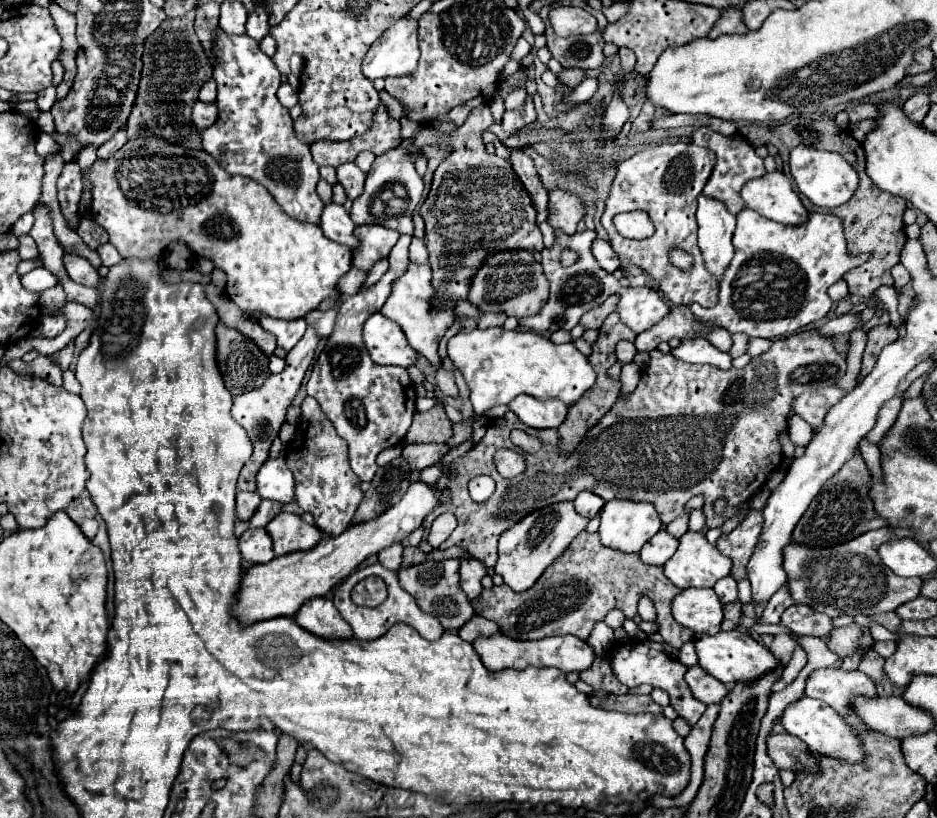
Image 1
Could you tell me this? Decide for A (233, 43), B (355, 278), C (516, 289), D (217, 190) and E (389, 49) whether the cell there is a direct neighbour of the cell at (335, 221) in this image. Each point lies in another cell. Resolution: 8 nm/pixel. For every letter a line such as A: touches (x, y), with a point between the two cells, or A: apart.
A: touches (321, 214)
B: apart
C: apart
D: touches (333, 240)
E: apart

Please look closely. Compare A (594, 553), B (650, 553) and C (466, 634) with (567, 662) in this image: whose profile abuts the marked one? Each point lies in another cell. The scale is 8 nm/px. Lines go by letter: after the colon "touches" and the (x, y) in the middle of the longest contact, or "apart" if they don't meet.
A: touches (543, 637)
B: apart
C: touches (485, 637)

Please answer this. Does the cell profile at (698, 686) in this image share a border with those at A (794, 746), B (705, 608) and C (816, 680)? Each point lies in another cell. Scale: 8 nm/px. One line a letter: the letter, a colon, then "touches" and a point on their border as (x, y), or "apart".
A: apart
B: apart
C: apart

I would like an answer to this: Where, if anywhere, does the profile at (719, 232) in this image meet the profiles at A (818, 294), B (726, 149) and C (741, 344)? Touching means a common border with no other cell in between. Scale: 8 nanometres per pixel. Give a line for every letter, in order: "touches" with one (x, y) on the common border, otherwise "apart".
A: touches (734, 249)
B: touches (719, 201)
C: apart

